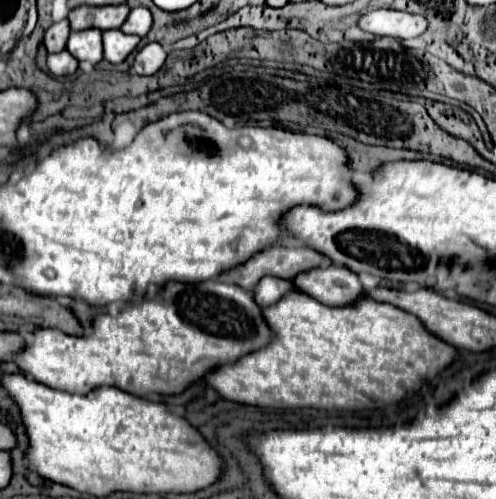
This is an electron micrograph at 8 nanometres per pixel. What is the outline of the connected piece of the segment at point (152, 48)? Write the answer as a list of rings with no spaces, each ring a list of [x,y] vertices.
[[[148,43],[138,51],[132,69],[138,75],[154,75],[166,61],[166,55],[168,53],[164,51],[164,47],[160,43]]]

